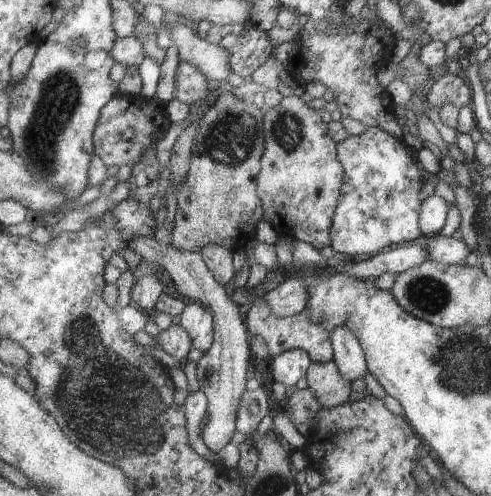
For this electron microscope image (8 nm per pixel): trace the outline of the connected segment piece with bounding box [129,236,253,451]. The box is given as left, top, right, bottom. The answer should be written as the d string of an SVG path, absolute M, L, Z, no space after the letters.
M135 236L129 247L135 253L140 253L148 259L148 262L153 262L166 270L179 294L203 304L215 316L214 343L196 363L196 374L200 390L207 395L209 400L208 419L202 432L204 441L212 451L218 451L225 448L229 442L236 442L240 439L237 412L239 412L243 394L248 390L247 382L251 375L250 362L253 355L250 343L251 334L247 328L246 317L241 313L243 308L231 300L227 288L219 284L213 272L207 268L200 252L187 252L171 244L155 242L155 239L154 236L145 238Z

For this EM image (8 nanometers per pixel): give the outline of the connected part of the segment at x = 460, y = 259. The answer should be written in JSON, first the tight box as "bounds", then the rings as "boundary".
{"bounds":[425,234,471,265],"boundary":[[[435,234],[425,239],[425,248],[429,250],[429,259],[446,265],[465,264],[471,248],[463,242],[461,236],[443,236]]]}

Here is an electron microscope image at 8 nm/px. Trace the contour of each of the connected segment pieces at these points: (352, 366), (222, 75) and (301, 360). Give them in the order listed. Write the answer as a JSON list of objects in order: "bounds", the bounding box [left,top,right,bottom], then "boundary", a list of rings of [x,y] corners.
[{"bounds":[331,326,368,382],"boundary":[[[341,326],[333,330],[331,340],[334,344],[333,362],[339,366],[343,378],[349,382],[364,378],[367,374],[368,362],[355,332],[347,326]]]},{"bounds":[166,22,231,81],"boundary":[[[173,22],[167,24],[166,28],[183,61],[199,67],[207,76],[207,80],[226,81],[227,76],[231,74],[229,50],[201,38],[189,25]]]},{"bounds":[272,350,313,391],"boundary":[[[288,350],[272,359],[273,378],[292,391],[295,384],[306,376],[313,363],[305,350]]]}]

